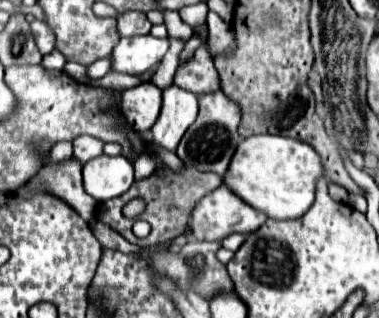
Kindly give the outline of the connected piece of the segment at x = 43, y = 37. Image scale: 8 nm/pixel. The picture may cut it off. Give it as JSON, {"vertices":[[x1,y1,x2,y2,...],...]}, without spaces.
{"vertices":[[34,20,30,24,32,28,32,34,34,34,34,40,36,40,36,46,40,50,40,54,50,54,54,50,54,34,52,30,42,22,42,20]]}

